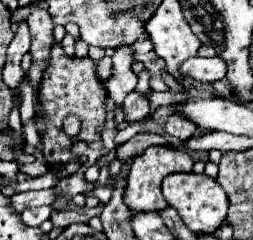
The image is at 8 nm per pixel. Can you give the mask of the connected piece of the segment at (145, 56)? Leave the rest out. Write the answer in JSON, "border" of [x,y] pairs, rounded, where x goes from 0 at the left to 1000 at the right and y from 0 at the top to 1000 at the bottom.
{"border":[[[549,163],[518,188],[518,213],[526,213],[526,246],[557,254],[597,296],[597,338],[589,338],[597,371],[605,379],[660,379],[668,363],[636,329],[636,296],[652,288],[652,254],[613,221],[597,171],[589,163]]]}

